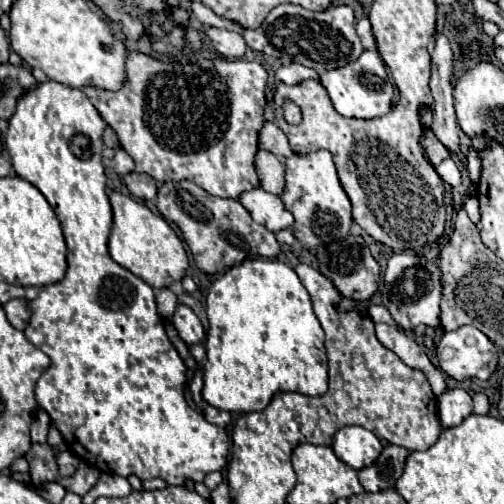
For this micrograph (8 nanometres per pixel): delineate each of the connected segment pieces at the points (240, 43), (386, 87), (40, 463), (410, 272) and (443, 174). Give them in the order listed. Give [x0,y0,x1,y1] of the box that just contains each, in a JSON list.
[[206,28,246,60],[320,50,394,118],[26,444,58,486],[382,252,442,328],[436,156,462,186]]

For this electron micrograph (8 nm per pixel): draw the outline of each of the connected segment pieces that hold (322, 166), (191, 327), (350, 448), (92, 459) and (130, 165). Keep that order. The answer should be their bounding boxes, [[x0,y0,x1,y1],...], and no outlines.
[[280,150,352,250],[172,306,204,346],[332,426,382,470],[6,80,230,486],[112,148,134,176]]

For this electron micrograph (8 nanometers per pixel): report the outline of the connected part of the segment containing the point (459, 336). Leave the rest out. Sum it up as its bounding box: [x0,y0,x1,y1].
[436,326,498,382]

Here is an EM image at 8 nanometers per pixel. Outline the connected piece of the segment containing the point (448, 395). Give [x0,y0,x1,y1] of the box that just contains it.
[438,388,472,428]

